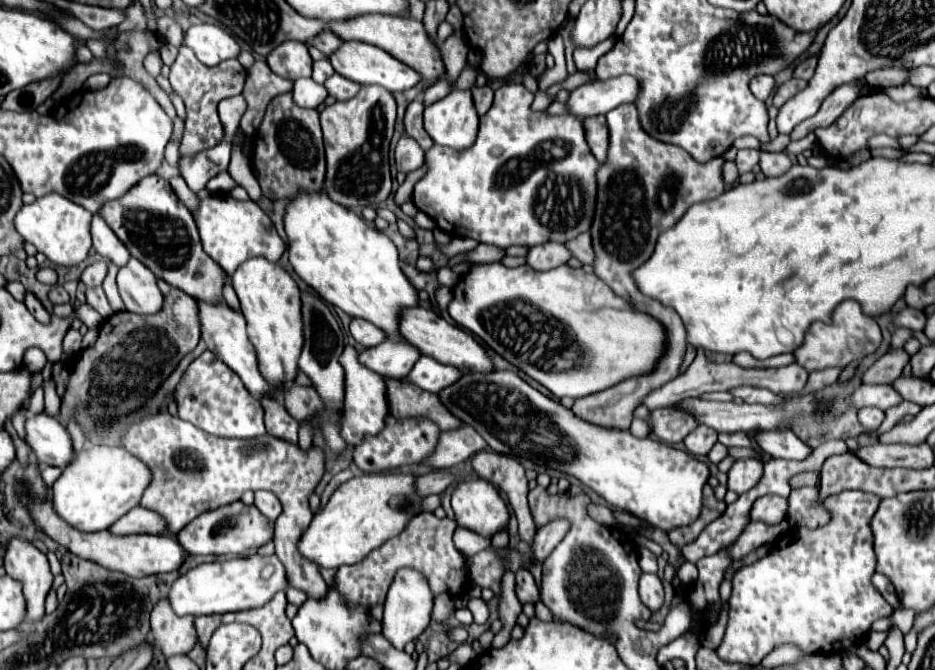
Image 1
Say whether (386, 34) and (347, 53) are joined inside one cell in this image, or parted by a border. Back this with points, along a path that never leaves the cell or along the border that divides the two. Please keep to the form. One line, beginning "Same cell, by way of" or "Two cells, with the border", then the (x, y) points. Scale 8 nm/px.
Two cells, with the border (344, 42), (355, 40), (375, 45), (375, 47), (387, 51), (389, 55), (396, 57), (401, 63), (420, 73), (423, 81)

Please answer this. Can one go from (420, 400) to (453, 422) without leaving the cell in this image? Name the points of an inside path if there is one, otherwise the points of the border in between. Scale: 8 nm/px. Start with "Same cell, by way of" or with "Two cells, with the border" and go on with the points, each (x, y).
Same cell, by way of (436, 412)

